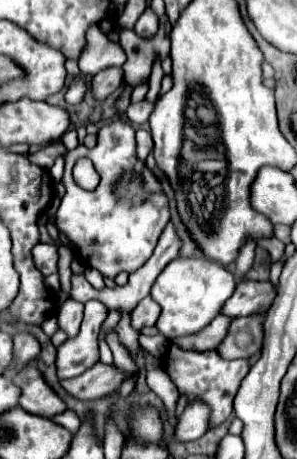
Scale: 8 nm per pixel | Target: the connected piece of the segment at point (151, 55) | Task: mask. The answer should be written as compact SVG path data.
M160 17L160 27L154 37L144 39L136 35L134 31L120 31L120 45L124 47L128 61L123 69L125 81L133 87L148 81L152 73L154 61L162 61L164 55L170 53L170 47L158 47L158 45L170 45L170 23L168 17Z

